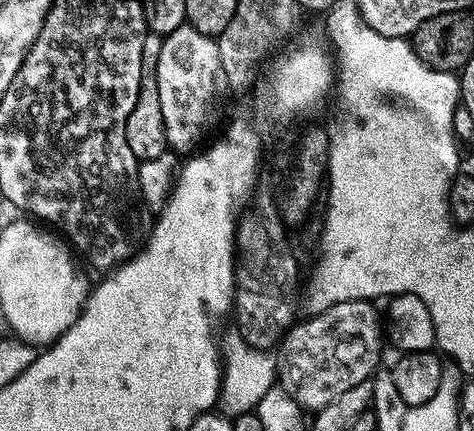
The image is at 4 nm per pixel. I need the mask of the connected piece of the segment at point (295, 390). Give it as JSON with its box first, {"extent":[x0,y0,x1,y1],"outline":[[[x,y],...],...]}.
{"extent":[279,300,383,410],"outline":[[[367,300],[339,302],[310,315],[310,320],[294,323],[285,333],[279,345],[279,384],[302,410],[316,410],[335,402],[339,394],[359,386],[377,371],[382,363],[383,320],[373,308]]]}

